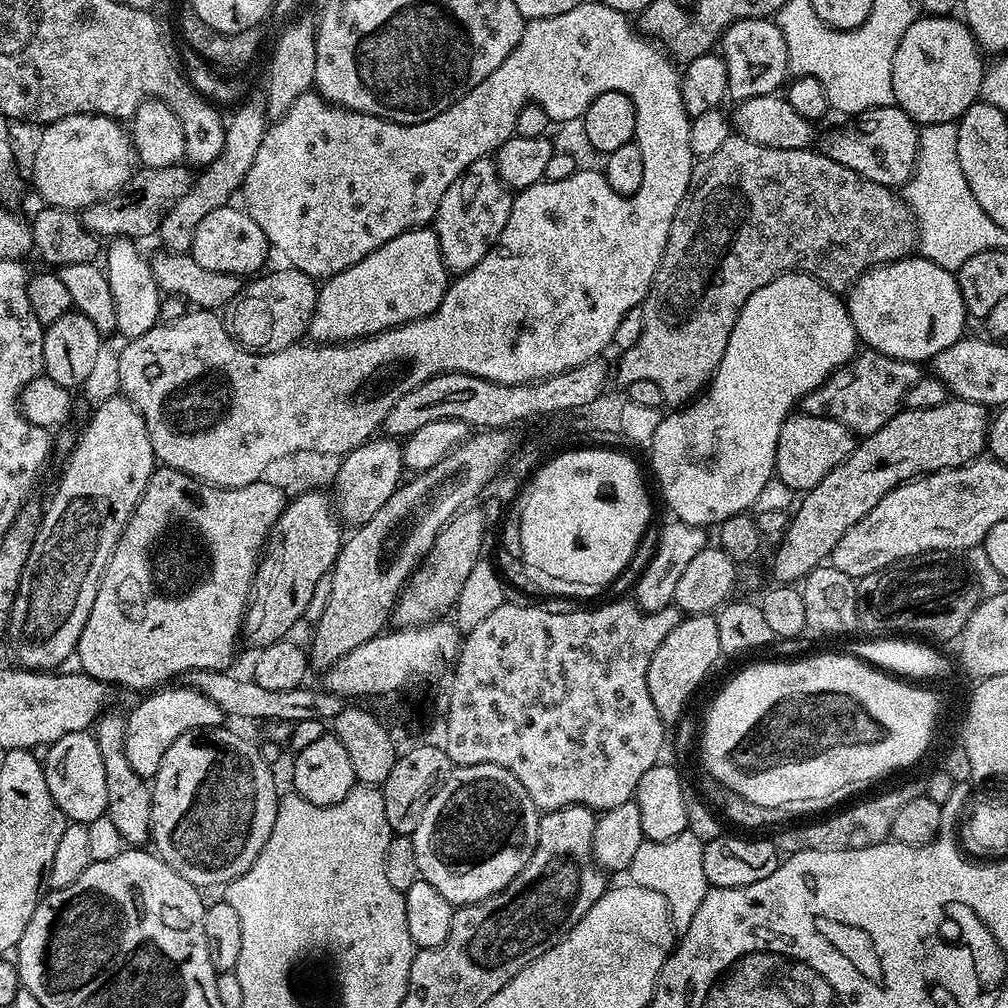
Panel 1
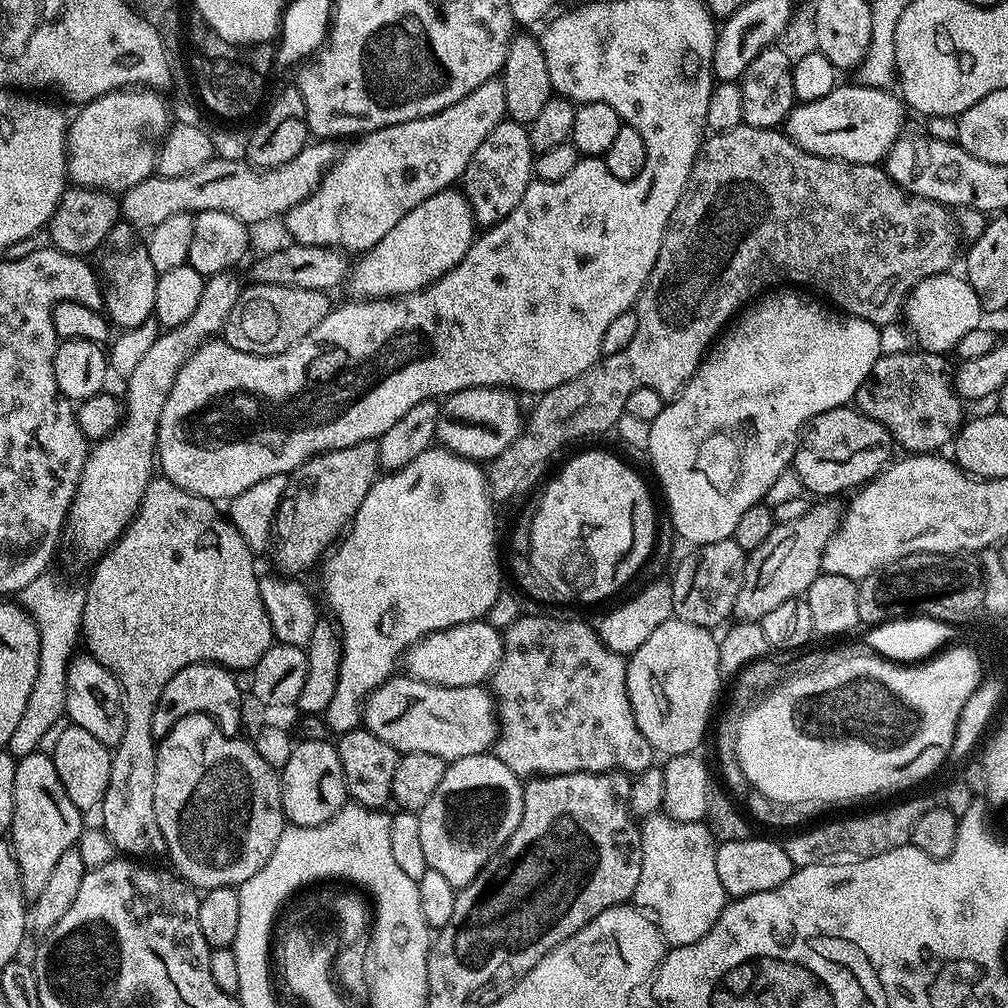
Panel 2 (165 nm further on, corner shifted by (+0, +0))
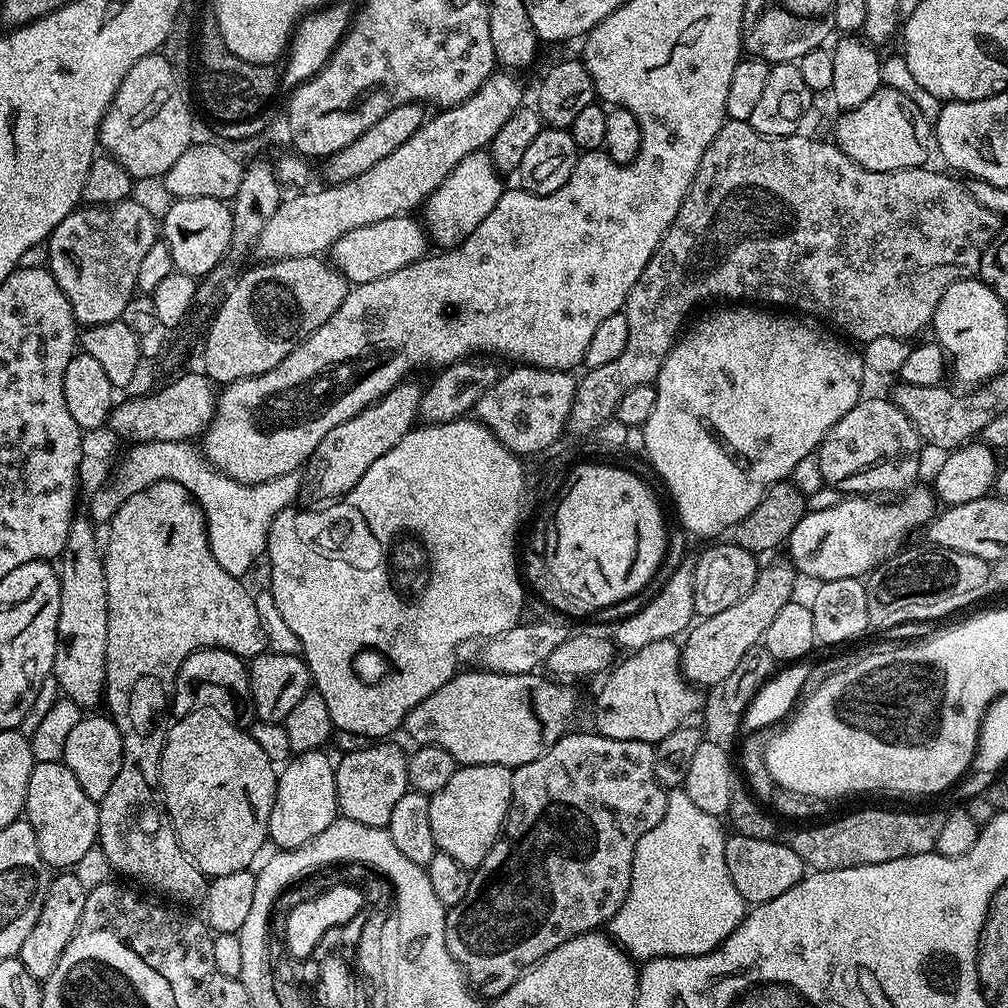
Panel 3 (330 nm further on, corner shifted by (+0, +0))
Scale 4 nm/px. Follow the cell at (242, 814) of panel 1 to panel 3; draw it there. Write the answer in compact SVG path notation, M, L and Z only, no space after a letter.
M193 707L186 715L179 717L175 723L176 725L173 728L171 725L167 729L164 737L164 749L162 750L162 762L160 763L160 792L162 793L164 811L168 814L168 821L172 823L172 829L182 846L182 850L191 858L194 866L198 866L198 870L205 878L221 876L222 874L234 874L235 872L251 869L257 863L256 855L259 854L260 847L266 844L268 840L268 823L276 797L277 769L272 761L266 758L266 754L262 754L258 742L254 742L251 731L244 729L243 732L238 725L231 724L216 708Z

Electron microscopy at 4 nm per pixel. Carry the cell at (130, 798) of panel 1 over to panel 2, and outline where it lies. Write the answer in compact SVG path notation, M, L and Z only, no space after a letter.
M87 654L73 655L68 673L66 674L66 706L64 707L67 719L75 727L94 734L98 742L102 742L108 749L115 749L118 742L122 742L122 734L126 731L126 714L124 713L124 696L120 693L120 683L98 662L93 656Z

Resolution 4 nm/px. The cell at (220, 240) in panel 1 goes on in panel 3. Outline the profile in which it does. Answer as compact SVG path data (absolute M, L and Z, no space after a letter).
M214 198L173 199L171 203L172 205L169 206L164 220L162 216L162 240L170 250L173 269L187 276L203 278L208 275L210 270L214 270L214 266L218 266L220 259L228 253L232 234L231 207L225 201Z

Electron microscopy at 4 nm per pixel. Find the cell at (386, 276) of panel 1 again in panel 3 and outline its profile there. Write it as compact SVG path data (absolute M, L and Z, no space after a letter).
M487 151L466 154L466 158L462 158L454 170L450 170L442 186L438 186L438 190L434 190L434 194L430 194L422 205L422 223L431 243L441 244L439 247L447 250L470 238L470 234L482 226L482 218L486 218L486 214L498 206L498 198L502 198L506 190L506 184L500 179L502 173Z

